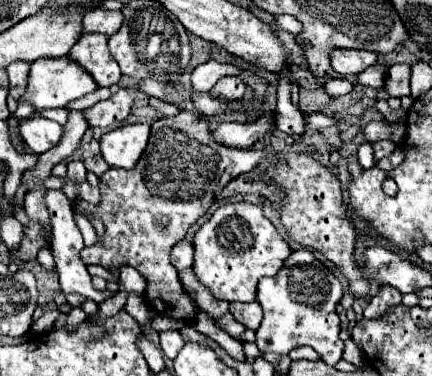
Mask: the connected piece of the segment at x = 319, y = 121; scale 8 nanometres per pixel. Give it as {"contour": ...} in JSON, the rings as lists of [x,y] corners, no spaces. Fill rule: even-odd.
{"contour":[[[311,113],[311,115],[305,115],[305,129],[315,129],[315,131],[319,131],[319,129],[325,129],[325,127],[329,127],[329,125],[333,125],[335,121],[331,119],[331,117],[325,117],[325,115],[321,115],[321,113]]]}

